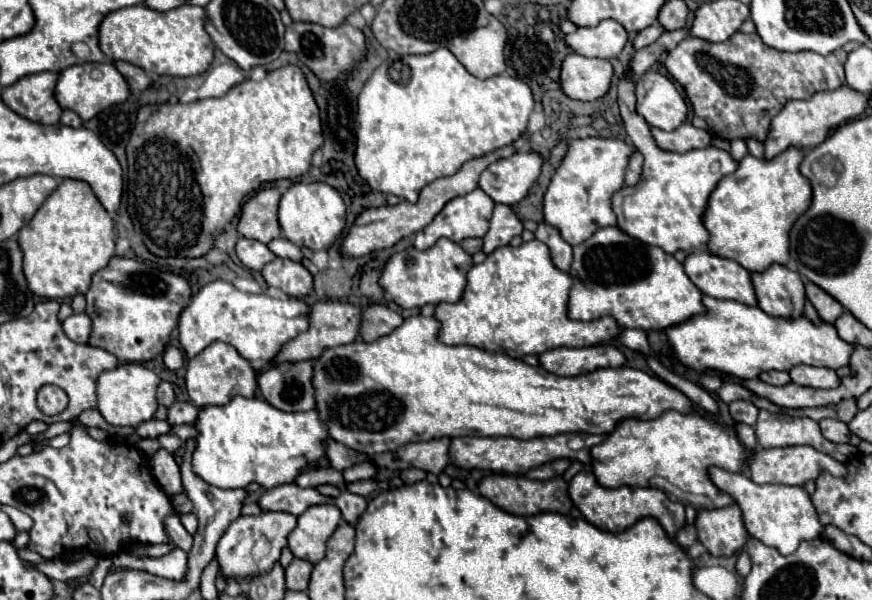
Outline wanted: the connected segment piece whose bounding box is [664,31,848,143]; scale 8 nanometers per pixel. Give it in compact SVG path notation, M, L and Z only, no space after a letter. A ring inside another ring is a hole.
M734 33L728 41L722 43L708 43L704 39L696 39L692 35L684 37L674 51L666 57L668 73L684 87L694 115L702 117L708 123L712 135L720 139L756 139L766 141L770 133L770 121L780 113L780 109L792 99L810 99L816 91L836 89L844 83L844 61L848 53L844 49L836 49L828 55L818 55L814 51L800 51L800 53L784 53L776 51L762 43L758 33Z

